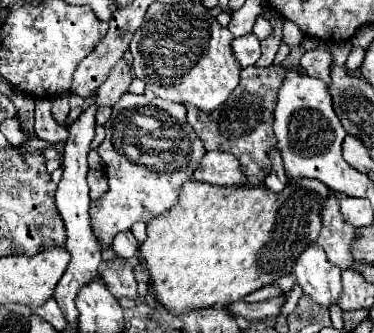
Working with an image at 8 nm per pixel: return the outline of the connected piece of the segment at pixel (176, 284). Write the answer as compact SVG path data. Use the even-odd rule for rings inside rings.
M298 179L296 187L288 185L282 193L268 193L264 189L264 185L248 185L248 189L220 189L216 185L204 185L204 183L198 183L198 181L188 181L188 185L184 185L184 189L180 191L180 201L168 211L168 213L162 213L158 217L154 217L148 227L146 227L146 241L140 243L140 249L138 249L138 255L140 255L140 261L144 261L144 267L150 275L150 285L152 285L152 291L154 291L154 297L156 301L170 309L172 313L176 315L182 315L182 313L190 313L194 309L204 309L204 307L212 307L212 305L226 305L226 303L234 303L238 299L244 299L248 293L276 281L278 277L282 275L288 275L292 273L292 265L296 261L296 257L304 251L304 245L310 245L312 241L318 239L318 233L320 233L320 227L322 227L322 219L320 219L320 205L324 203L324 199L332 195L332 191L320 183L320 181L312 181L312 179Z

